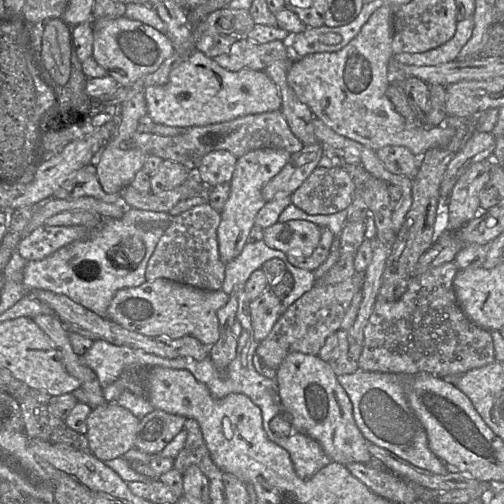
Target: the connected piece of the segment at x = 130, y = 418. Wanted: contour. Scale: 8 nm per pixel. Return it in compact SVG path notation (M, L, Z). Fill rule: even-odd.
M107 402L92 409L87 419L86 433L91 453L103 462L124 457L130 449L135 448L139 423L139 418L116 402Z

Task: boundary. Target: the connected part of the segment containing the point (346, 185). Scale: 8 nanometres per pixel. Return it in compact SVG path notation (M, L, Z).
M317 166L291 195L291 202L309 215L329 215L348 208L354 199L355 183L341 166Z

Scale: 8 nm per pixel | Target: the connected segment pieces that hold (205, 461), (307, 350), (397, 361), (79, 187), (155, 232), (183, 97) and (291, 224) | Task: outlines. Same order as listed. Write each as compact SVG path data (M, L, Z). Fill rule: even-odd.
M187 418L185 429L187 439L174 460L174 468L183 474L188 467L195 465L201 469L208 480L222 479L223 472L210 456L199 423L193 418Z
M355 273L351 278L333 285L315 286L290 305L279 317L271 332L259 343L256 353L262 363L277 370L284 358L292 352L318 355L326 339L337 332L349 309L354 295L362 290L363 273Z
M455 261L444 263L413 276L400 299L390 302L378 297L364 329L363 350L358 361L359 370L401 375L429 373L442 378L460 375L495 361L490 331L472 322L457 301L453 280L458 270Z
M92 163L69 177L53 194L56 199L76 199L90 196L107 203L121 203L121 193L106 193L98 180L96 166Z
M126 208L123 217L120 219L101 218L101 224L97 229L92 230L91 236L88 239L75 241L66 245L42 260L28 261L24 268L23 283L27 289L43 289L68 296L74 302L83 305L99 316L108 318L108 307L119 290L137 287L147 281L145 274L148 261L163 235L170 221L170 217L172 216L170 216L169 212ZM129 237L139 237L146 246L145 256L135 269L131 269L133 266L128 266L128 264L123 267L124 263L121 264L120 262L125 255L121 256L121 250L114 251L113 249L117 247L123 239Z
M197 50L170 72L166 84L145 88L144 96L155 124L175 127L206 126L281 109L279 89L265 71L228 71Z
M306 220L277 222L263 230L264 243L285 254L296 250L303 256L309 257L318 246L320 239L320 227Z

